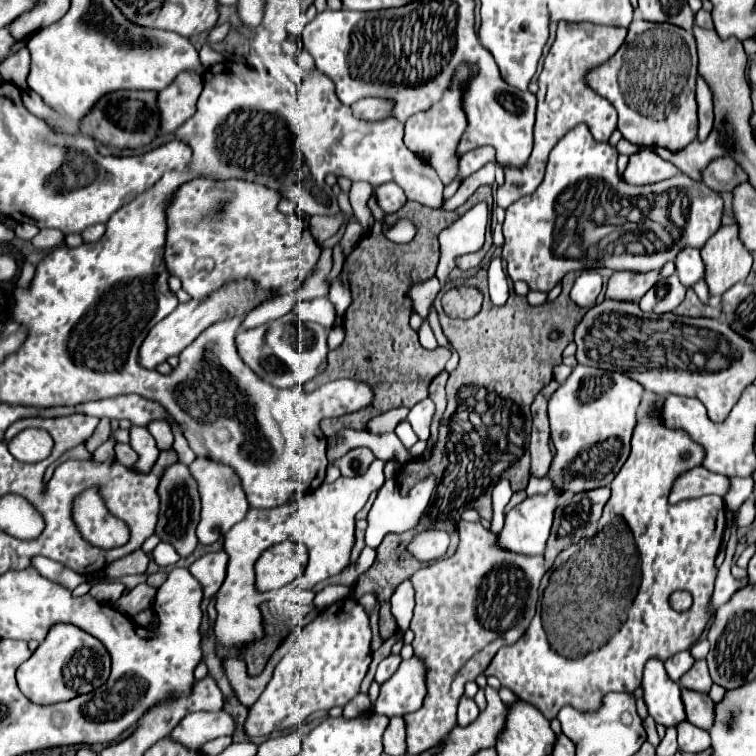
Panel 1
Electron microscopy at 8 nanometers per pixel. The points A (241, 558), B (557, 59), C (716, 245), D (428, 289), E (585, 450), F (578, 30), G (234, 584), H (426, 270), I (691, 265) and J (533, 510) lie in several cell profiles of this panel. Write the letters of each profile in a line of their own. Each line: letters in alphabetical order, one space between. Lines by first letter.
A G
B F
C
D
E
H
I
J

